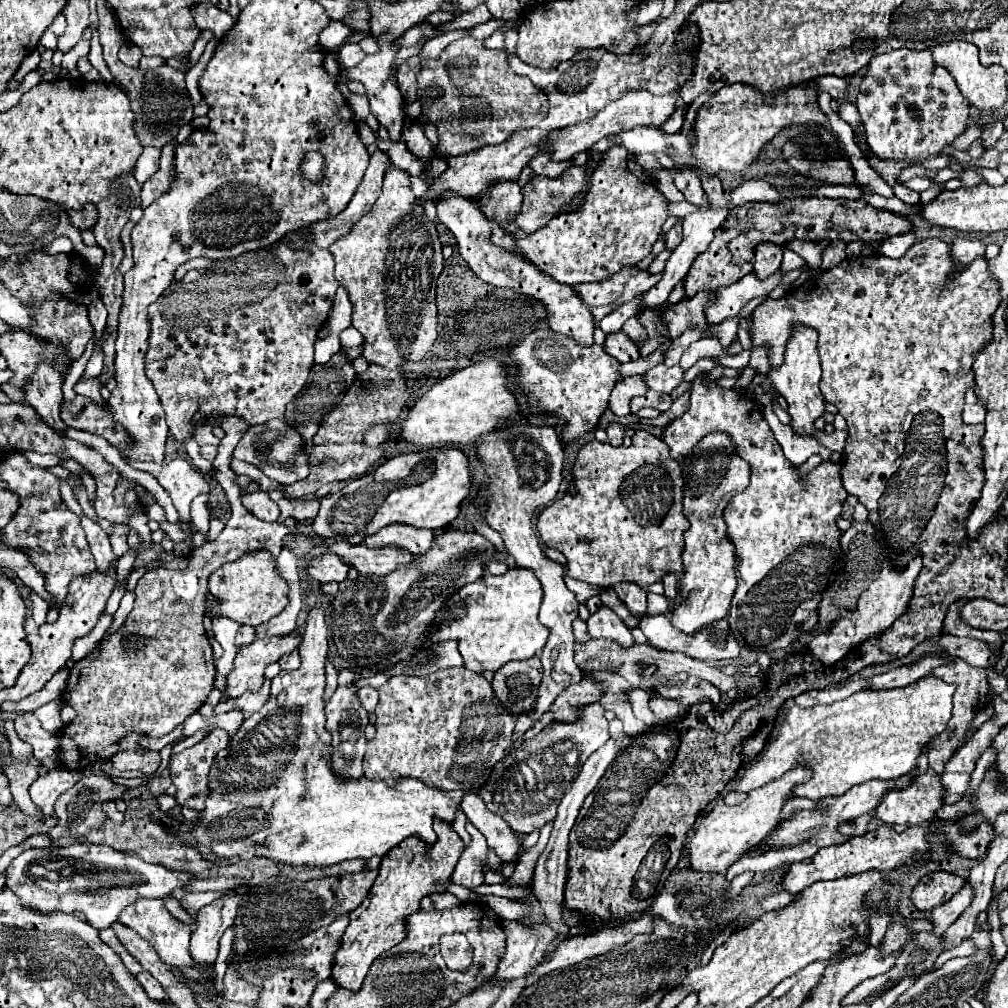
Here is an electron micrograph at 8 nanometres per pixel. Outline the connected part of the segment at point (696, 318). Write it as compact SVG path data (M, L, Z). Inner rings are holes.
M698 292L694 298L682 298L678 304L656 306L654 310L662 314L662 320L668 328L670 338L680 336L684 330L700 330L706 338L714 336L714 328L706 322L706 306L714 302L712 294Z

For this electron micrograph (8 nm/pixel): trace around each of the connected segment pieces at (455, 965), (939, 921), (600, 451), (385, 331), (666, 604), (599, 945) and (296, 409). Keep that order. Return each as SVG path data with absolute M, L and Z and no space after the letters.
M461 933L445 934L440 939L440 953L450 970L462 972L470 968L472 950L467 938Z
M966 882L964 888L952 896L950 902L942 904L942 906L936 906L932 912L930 912L930 922L932 922L932 930L930 934L944 934L946 928L970 906L970 900L972 900L972 888L970 884Z
M638 428L632 436L630 448L616 448L612 444L600 444L596 440L584 444L570 468L570 482L576 494L564 492L546 506L536 520L536 528L546 546L560 550L568 562L568 576L584 580L602 590L620 582L632 582L646 590L648 586L662 582L666 572L682 572L682 534L690 526L682 514L684 476L680 464L670 456L666 444L644 428Z
M388 166L382 194L374 202L372 210L350 230L348 236L334 242L330 252L336 260L336 280L348 292L354 306L352 326L364 336L362 356L368 362L376 362L386 368L396 368L406 360L422 360L436 340L438 310L434 298L444 260L436 226L428 222L424 208L416 202L416 196L410 190L410 174L396 166Z
M648 594L648 614L666 614L670 610L670 600L666 596Z
M640 914L638 918L630 918L630 922L626 922L626 926L606 926L606 930L598 930L598 934L570 934L568 938L564 938L558 948L546 958L542 960L528 976L526 976L526 982L536 982L538 978L554 972L554 970L564 970L572 964L578 964L586 958L592 958L592 956L598 956L598 954L604 954L616 946L622 946L624 942L632 940L634 934L640 934L640 932L652 932L652 914Z
M340 348L340 352L334 354L334 358L338 358L338 362L316 364L310 368L310 378L308 378L306 386L302 388L300 394L294 396L294 402L290 402L290 406L286 406L286 414L282 416L282 418L286 418L286 422L290 422L290 426L294 426L298 430L298 434L302 434L302 442L308 442L314 438L314 434L322 426L324 418L342 402L350 382L356 376L352 362L342 348Z

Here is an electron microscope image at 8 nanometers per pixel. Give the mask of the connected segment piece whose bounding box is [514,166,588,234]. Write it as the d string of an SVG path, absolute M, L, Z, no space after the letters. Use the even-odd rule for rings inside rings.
M584 166L566 168L562 178L530 178L530 182L522 188L524 202L522 202L520 214L514 216L514 224L518 226L518 230L532 234L542 226L546 226L556 214L564 212L570 202L582 198L586 190L588 190L588 170Z

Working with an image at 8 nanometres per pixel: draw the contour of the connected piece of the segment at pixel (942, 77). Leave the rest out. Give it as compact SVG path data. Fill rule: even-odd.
M908 48L878 54L878 58L870 60L868 72L860 82L856 106L866 128L866 140L874 154L878 154L880 158L916 158L916 160L924 160L928 156L938 154L960 132L964 132L970 110L970 102L966 102L966 98L960 94L952 74L932 60L930 50L918 52Z

